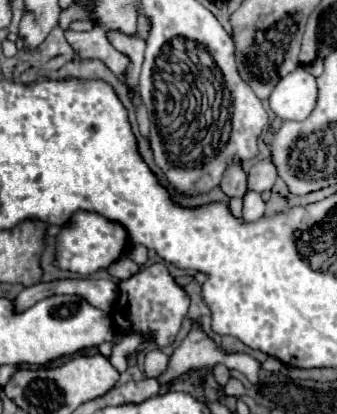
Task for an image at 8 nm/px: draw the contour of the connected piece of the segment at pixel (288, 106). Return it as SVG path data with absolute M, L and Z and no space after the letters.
M298 67L296 71L288 73L278 81L270 95L270 109L284 121L304 121L312 113L316 97L316 79Z

